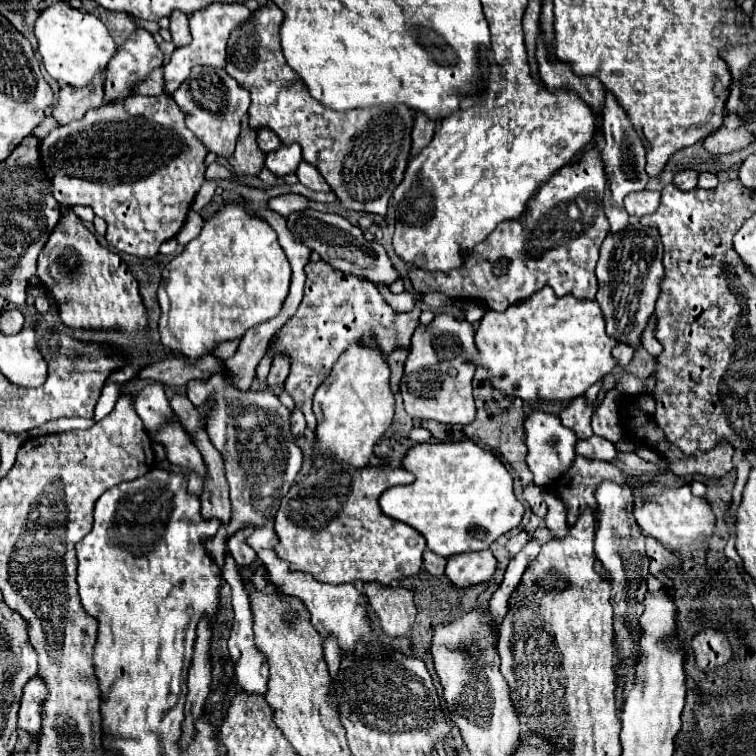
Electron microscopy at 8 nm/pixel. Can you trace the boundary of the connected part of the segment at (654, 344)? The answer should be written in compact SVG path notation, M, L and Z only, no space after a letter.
M652 315L643 334L641 334L641 346L643 346L651 356L659 356L659 354L663 352L663 346L661 346L659 340L655 338L655 327L656 316Z

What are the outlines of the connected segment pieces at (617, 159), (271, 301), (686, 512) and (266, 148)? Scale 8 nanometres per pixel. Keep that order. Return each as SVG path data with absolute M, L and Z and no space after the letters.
M605 92L605 110L603 110L603 124L601 124L601 132L605 138L605 148L603 148L603 160L605 160L605 172L607 172L607 184L609 184L609 194L603 198L603 206L605 206L605 214L609 218L611 224L611 232L619 232L627 226L627 210L623 206L623 198L629 192L635 190L645 190L645 184L649 180L647 172L645 172L645 146L637 134L637 130L633 128L627 112L621 108L621 104L617 102L617 98L613 96L613 92Z
M227 204L219 208L211 218L203 220L201 234L191 240L183 252L173 258L161 278L157 292L161 306L159 332L161 342L187 358L199 358L207 354L215 344L243 336L249 328L279 314L283 300L287 298L291 282L289 260L279 246L275 230L259 216L249 214L241 204Z
M679 486L679 488L671 488L665 490L653 498L647 498L643 502L641 508L637 508L633 512L637 524L641 526L643 534L653 536L655 540L659 540L665 546L679 546L679 544L689 544L689 542L697 542L697 540L707 540L713 534L715 528L715 516L711 512L711 506L705 498L697 498L691 494L691 488Z
M261 128L259 136L257 136L257 144L261 146L263 152L271 152L271 150L277 150L281 146L281 140L277 138L277 134L273 130Z

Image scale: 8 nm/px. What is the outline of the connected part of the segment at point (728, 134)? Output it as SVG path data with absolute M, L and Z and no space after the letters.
M735 114L727 116L723 128L719 128L717 132L705 138L703 142L705 150L719 156L719 154L731 154L731 152L747 148L749 144L755 142L755 134L745 130L743 126L745 122L741 122L741 118L735 118Z

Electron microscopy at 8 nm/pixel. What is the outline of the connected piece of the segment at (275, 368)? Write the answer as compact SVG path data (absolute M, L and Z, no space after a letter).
M277 354L277 356L273 358L271 372L269 372L269 376L267 376L269 386L279 386L279 384L283 384L283 380L285 380L287 374L289 374L289 366L291 366L289 358L287 358L285 354Z

